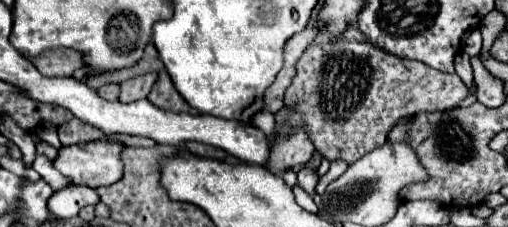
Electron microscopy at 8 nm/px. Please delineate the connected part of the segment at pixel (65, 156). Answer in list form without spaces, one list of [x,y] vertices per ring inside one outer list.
[[[108,137],[84,145],[62,147],[54,167],[74,183],[98,189],[102,185],[112,185],[122,177],[122,149],[124,145],[118,139]]]

